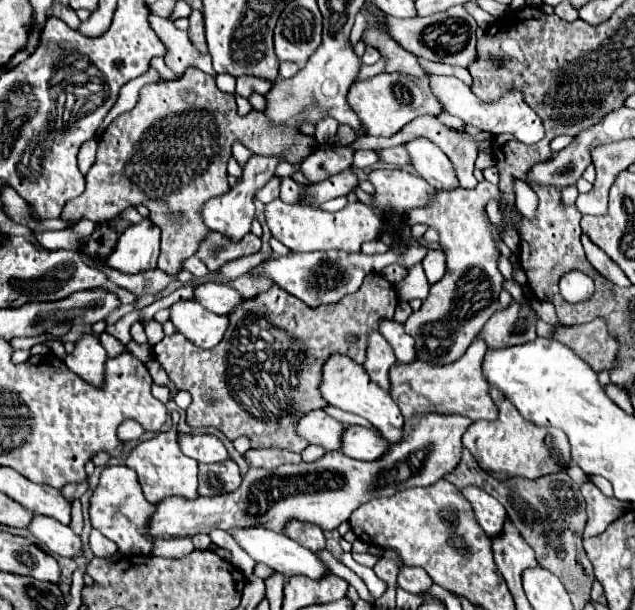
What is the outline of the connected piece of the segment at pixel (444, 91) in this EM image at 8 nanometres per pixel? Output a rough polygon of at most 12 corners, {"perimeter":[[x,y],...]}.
{"perimeter":[[430,75],[450,115],[490,135],[510,133],[532,145],[540,117],[520,89],[478,99],[456,77]]}

